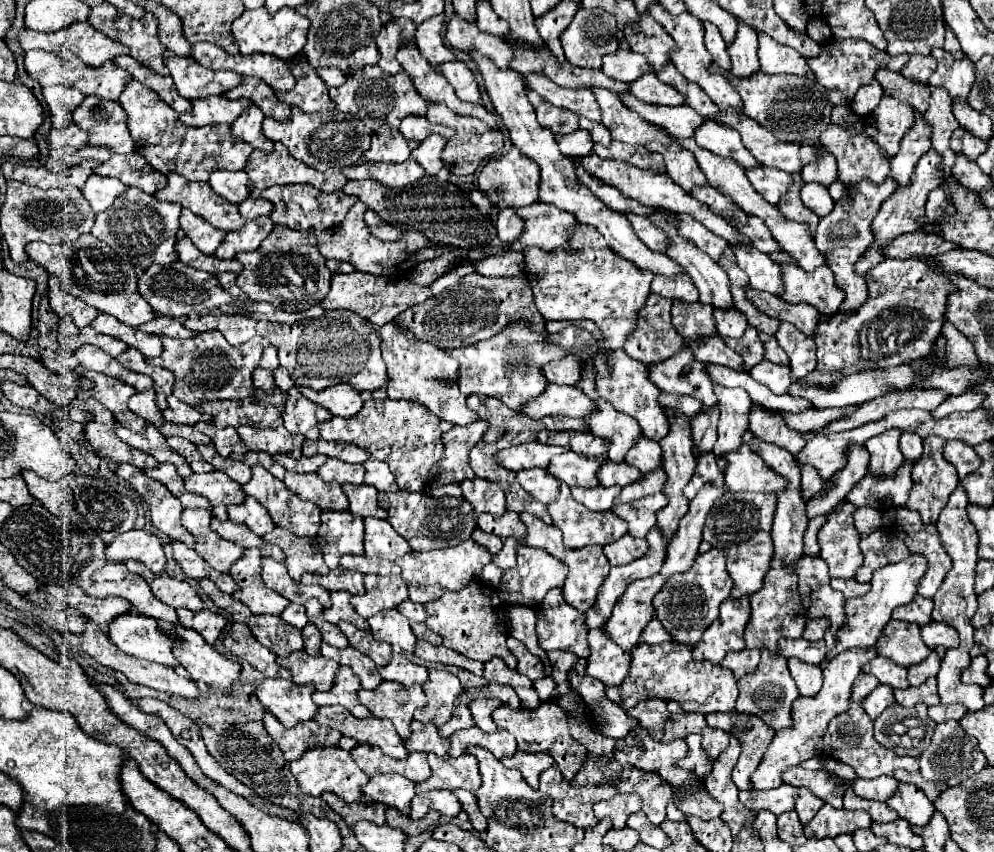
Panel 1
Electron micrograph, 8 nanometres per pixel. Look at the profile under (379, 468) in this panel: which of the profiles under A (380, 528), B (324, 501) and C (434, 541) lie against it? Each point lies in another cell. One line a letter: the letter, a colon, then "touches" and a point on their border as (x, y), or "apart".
A: apart
B: apart
C: touches (389, 492)

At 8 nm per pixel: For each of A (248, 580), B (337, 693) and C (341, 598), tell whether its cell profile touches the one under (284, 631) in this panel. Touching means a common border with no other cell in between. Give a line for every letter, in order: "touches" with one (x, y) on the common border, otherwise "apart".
A: touches (261, 615)
B: apart
C: apart

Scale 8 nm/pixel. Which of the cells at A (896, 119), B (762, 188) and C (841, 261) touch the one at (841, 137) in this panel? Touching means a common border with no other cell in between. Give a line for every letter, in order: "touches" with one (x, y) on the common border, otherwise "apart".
A: touches (877, 145)
B: apart
C: touches (867, 179)

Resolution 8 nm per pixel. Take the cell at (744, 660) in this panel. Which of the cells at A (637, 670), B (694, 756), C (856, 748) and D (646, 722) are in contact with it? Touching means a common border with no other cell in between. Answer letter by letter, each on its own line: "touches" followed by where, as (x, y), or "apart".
A: touches (730, 670)
B: apart
C: apart
D: apart

